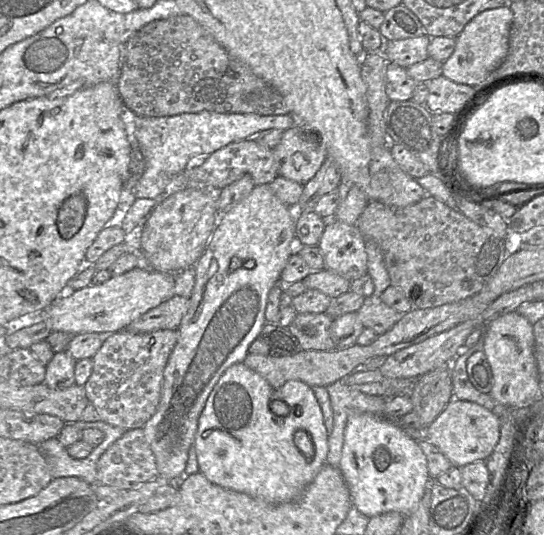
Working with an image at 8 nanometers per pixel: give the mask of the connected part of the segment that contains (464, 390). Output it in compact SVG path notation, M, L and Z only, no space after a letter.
M484 332L479 341L471 348L463 349L451 363L453 398L477 403L488 410L496 407L496 401L489 393L478 391L469 381L466 365L468 358L477 351L483 351Z

